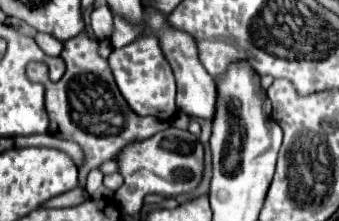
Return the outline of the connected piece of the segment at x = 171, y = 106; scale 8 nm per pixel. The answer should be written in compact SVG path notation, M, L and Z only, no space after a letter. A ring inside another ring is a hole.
M142 35L136 39L136 43L128 43L128 47L112 49L108 63L112 67L120 93L138 115L152 115L160 121L172 121L176 117L176 81L166 57L160 51L156 35Z

